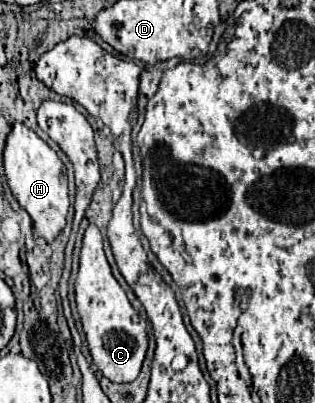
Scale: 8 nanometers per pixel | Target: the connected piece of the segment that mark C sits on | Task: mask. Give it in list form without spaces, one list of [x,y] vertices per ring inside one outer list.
[[[89,225],[83,237],[81,267],[75,281],[77,311],[87,337],[89,353],[99,373],[113,383],[131,383],[137,379],[147,353],[147,325],[141,325],[139,313],[129,303],[125,291],[117,283],[103,253],[103,239],[95,225]]]

